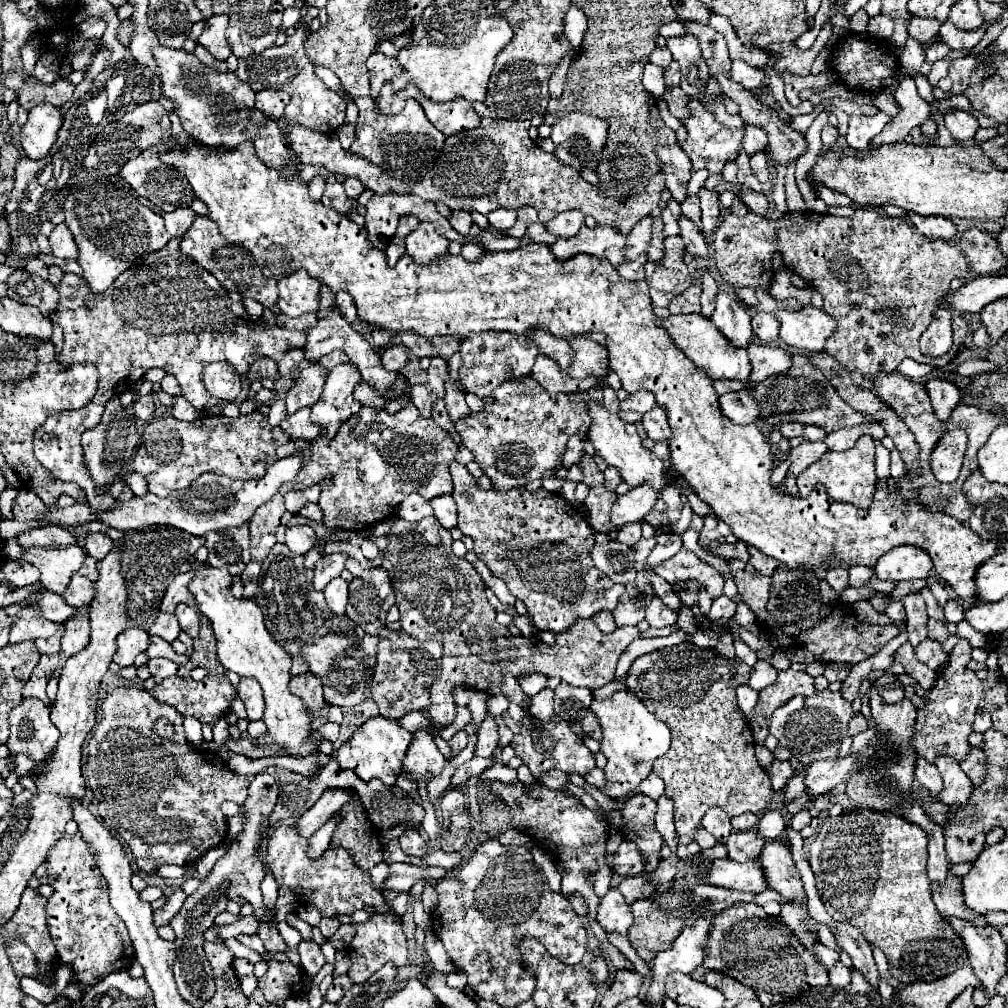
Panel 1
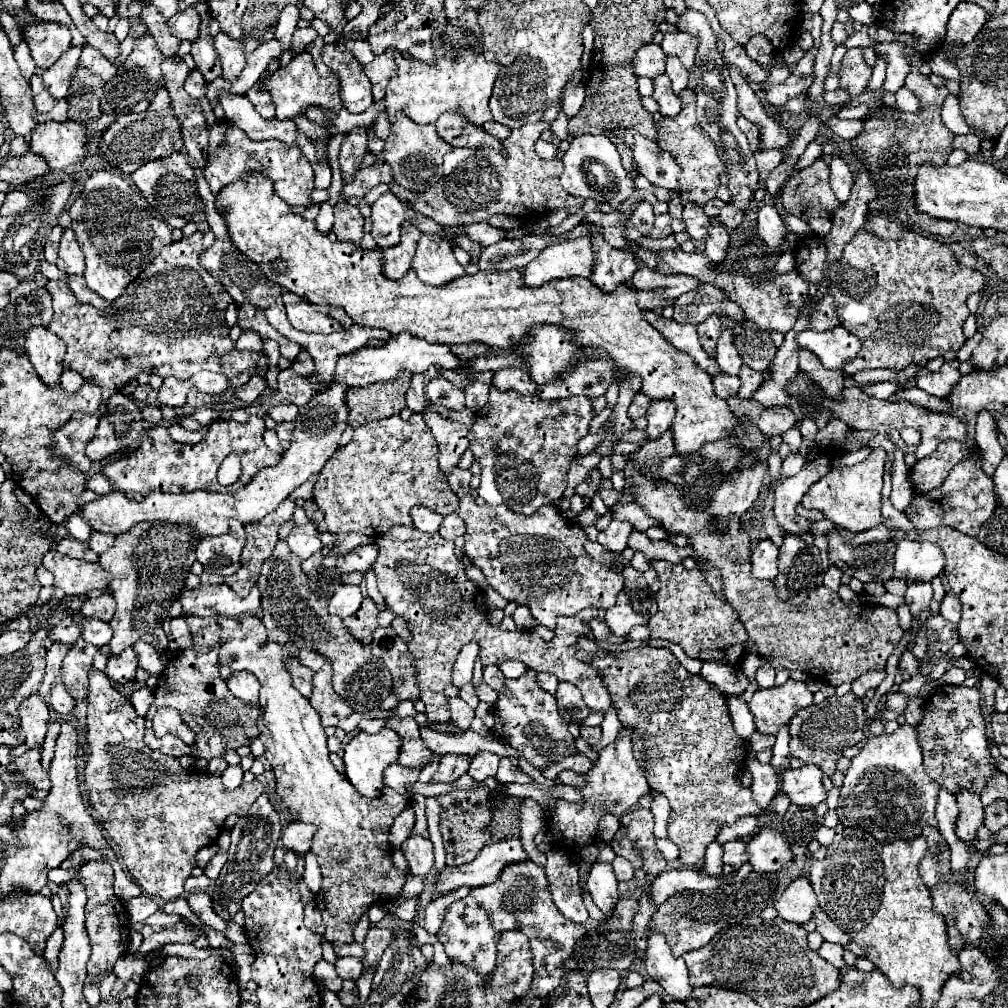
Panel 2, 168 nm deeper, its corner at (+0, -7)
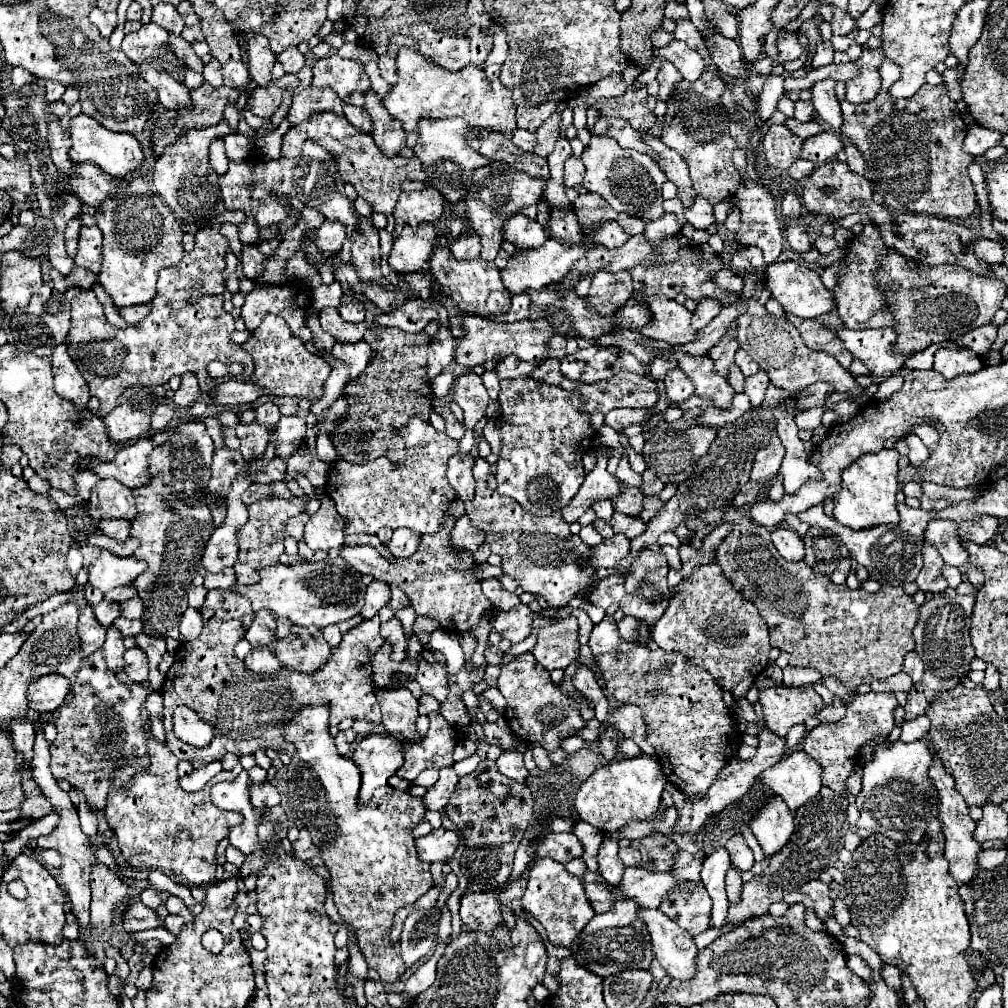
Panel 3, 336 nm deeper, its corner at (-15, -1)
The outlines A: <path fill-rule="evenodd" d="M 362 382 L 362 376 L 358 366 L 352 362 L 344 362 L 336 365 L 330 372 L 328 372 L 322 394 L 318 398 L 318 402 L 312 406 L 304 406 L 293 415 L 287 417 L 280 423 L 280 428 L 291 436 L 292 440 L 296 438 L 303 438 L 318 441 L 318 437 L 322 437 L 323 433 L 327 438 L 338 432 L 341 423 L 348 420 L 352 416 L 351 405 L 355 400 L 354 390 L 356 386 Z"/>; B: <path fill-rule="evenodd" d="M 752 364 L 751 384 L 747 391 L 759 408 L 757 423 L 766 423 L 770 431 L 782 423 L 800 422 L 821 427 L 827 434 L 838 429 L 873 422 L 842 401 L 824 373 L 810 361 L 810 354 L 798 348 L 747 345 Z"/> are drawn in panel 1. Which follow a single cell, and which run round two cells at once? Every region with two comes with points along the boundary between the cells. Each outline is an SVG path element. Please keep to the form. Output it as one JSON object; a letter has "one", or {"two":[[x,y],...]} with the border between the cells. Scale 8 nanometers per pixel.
{"A":{"two":[[311,406],[310,419],[323,432]]},"B":{"two":[[783,349],[786,349],[791,356],[791,365],[784,372],[771,374],[747,388]]}}

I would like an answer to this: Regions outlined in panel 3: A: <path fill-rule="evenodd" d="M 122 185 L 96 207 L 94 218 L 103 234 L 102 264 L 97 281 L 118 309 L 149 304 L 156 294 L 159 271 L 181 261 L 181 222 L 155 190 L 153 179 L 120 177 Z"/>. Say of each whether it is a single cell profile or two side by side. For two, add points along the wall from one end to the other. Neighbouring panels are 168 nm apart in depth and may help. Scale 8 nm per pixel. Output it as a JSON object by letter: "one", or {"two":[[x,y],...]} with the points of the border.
{"A":"one"}

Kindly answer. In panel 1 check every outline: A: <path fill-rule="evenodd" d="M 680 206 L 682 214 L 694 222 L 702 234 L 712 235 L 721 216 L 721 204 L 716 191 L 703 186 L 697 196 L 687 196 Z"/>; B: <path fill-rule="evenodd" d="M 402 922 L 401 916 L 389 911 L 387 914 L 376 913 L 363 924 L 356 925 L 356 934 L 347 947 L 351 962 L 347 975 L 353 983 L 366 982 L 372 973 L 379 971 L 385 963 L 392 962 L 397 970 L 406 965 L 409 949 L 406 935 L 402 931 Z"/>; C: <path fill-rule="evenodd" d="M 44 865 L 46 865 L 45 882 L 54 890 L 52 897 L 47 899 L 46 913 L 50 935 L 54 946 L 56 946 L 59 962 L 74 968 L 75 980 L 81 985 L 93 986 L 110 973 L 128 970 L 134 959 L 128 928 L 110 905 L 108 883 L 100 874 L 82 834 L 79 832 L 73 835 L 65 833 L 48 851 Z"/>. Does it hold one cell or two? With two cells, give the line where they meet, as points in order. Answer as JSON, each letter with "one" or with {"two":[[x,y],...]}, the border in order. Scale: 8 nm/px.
{"A":{"two":[[697,195],[700,201],[700,228]]},"B":"one","C":"one"}

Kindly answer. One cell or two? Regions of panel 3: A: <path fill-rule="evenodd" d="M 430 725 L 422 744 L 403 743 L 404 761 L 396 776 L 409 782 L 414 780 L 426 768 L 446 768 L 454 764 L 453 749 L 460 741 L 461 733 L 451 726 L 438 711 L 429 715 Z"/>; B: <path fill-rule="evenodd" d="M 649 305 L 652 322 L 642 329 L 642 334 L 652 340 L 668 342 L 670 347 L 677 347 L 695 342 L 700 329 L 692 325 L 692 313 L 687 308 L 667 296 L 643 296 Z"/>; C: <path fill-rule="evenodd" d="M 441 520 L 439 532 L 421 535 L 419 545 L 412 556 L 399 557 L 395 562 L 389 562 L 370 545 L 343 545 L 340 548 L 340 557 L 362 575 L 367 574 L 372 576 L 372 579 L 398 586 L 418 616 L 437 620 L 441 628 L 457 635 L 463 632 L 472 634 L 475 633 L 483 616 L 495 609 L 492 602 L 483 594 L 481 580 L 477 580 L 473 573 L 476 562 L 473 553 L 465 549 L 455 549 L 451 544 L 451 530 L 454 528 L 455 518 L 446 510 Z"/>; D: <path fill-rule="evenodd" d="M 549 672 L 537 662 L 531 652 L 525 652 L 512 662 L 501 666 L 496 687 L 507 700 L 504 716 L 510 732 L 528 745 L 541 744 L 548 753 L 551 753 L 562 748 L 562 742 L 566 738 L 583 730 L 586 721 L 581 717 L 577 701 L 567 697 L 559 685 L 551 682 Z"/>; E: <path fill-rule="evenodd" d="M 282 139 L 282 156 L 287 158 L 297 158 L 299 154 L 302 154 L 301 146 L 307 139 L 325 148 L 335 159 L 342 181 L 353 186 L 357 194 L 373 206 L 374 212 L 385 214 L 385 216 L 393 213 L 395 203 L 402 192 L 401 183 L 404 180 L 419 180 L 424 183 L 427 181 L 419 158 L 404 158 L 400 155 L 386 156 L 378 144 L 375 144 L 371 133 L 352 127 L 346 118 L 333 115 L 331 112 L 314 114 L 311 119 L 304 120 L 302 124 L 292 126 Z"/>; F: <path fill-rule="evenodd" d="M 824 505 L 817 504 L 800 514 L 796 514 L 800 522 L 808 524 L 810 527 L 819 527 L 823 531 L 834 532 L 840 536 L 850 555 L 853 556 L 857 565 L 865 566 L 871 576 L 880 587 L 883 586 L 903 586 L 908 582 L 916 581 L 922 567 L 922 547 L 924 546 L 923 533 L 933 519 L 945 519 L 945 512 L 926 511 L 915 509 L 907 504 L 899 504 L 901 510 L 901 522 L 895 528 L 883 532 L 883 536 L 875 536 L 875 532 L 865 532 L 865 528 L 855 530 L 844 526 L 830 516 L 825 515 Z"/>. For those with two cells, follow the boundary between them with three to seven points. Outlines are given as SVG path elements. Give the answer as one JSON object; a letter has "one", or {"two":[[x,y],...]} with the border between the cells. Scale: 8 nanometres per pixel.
{"A":"one","B":"one","C":"one","D":"one","E":"one","F":"one"}

